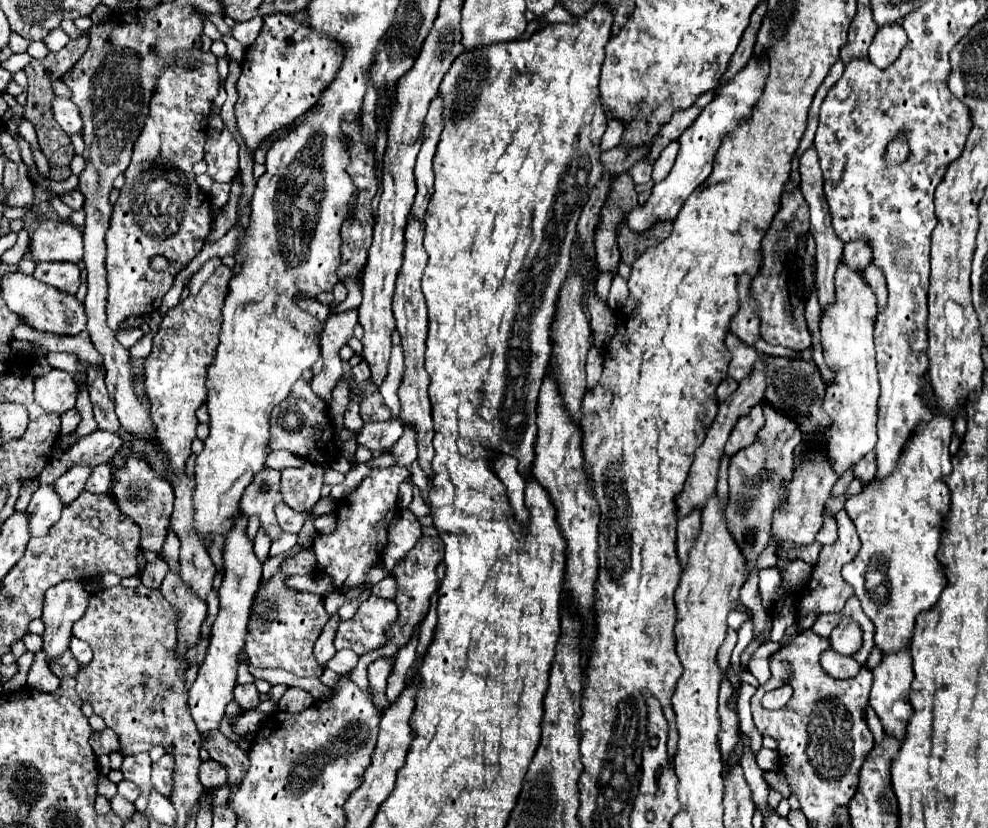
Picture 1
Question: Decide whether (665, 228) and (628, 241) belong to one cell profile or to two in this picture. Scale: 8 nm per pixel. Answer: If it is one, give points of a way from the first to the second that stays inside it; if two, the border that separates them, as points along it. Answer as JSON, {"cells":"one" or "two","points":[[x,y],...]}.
{"cells":"one","points":[[646,235]]}

